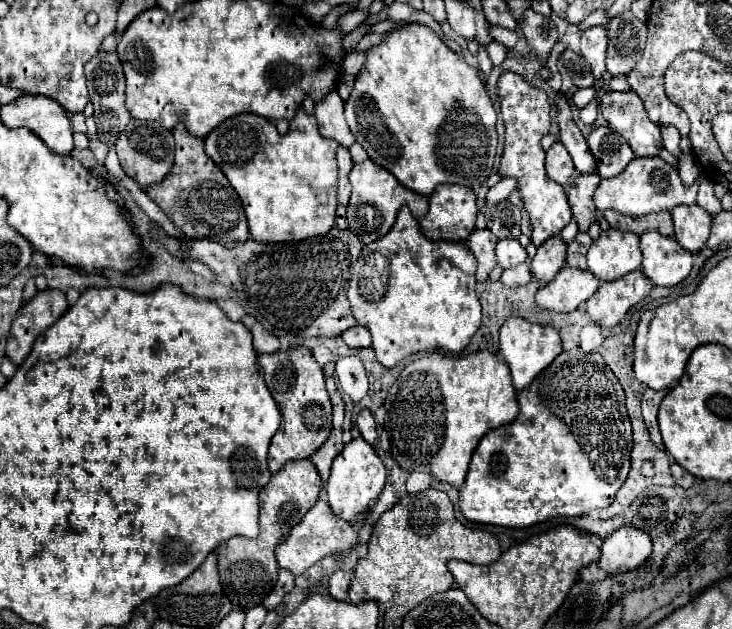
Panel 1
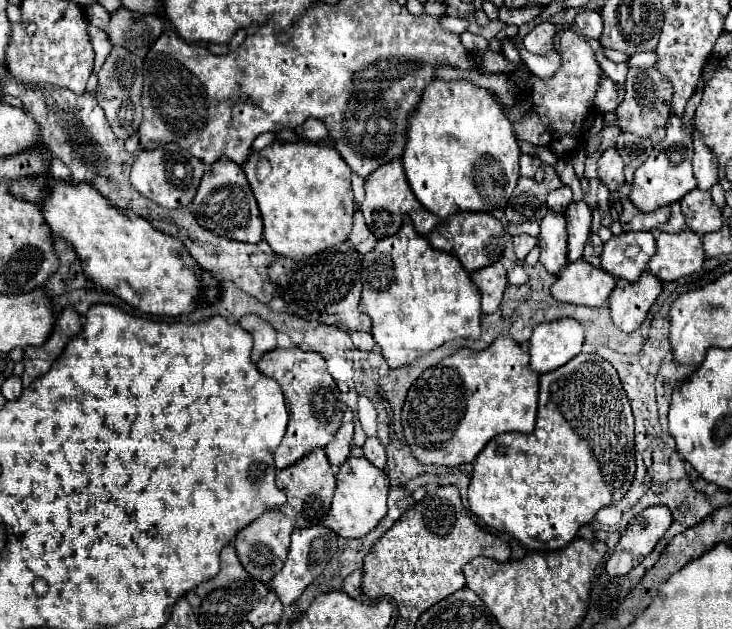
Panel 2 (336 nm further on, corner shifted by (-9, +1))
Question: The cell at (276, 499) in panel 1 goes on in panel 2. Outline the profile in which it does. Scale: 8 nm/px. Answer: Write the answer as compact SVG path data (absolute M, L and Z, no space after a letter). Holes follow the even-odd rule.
M312 449L298 463L286 469L280 469L276 473L276 485L286 493L288 497L286 503L262 513L256 521L244 527L234 541L244 569L262 583L270 583L276 571L282 569L282 563L286 561L286 555L290 549L290 533L298 527L320 525L326 519L330 501L334 495L334 487L336 487L336 477L324 455L324 449Z

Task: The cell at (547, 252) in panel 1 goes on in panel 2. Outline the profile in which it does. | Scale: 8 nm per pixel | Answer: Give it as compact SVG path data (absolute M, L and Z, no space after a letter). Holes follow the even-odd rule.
M586 201L570 203L566 209L566 225L568 225L568 261L582 259L584 245L590 235L592 209Z

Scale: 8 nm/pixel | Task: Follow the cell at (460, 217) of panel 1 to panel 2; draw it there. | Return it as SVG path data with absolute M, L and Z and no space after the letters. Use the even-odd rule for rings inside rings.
M454 213L448 219L440 221L440 225L428 235L428 241L434 249L452 253L458 257L462 267L472 273L496 263L504 253L504 227L490 213Z

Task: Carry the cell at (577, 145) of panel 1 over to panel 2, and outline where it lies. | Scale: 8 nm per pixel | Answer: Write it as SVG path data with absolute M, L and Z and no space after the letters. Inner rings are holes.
M542 23L542 25L536 25L526 37L524 37L524 49L532 51L532 53L538 53L538 55L544 55L546 51L556 51L558 43L554 39L554 31L556 27L552 23Z

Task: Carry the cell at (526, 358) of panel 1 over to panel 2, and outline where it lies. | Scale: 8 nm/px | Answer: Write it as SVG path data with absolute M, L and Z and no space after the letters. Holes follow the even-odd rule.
M576 319L542 323L530 337L530 367L536 373L548 373L562 367L582 351L584 329Z

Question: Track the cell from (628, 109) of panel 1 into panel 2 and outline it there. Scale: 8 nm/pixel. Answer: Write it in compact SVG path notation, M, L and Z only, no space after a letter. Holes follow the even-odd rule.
M630 67L624 85L624 101L616 109L620 119L620 129L634 133L638 137L650 137L656 127L666 125L666 119L670 115L670 105L672 105L672 85L666 79L662 79L662 75L654 67L650 69Z

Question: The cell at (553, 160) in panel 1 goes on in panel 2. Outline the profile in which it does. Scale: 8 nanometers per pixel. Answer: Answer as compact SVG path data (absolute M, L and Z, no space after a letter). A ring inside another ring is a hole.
M560 187L560 189L556 189L556 191L552 191L552 193L548 195L548 209L562 215L570 201L572 201L572 191L570 191L570 187Z

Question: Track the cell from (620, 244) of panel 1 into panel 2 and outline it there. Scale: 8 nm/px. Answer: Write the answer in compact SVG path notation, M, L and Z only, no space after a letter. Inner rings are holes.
M628 231L604 243L602 269L614 277L636 281L656 253L656 239L646 231Z

